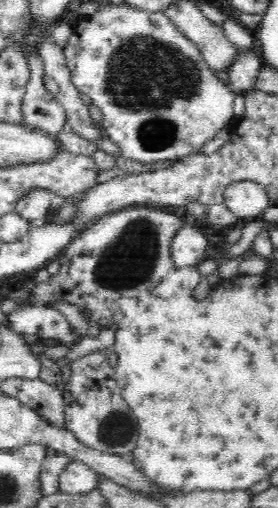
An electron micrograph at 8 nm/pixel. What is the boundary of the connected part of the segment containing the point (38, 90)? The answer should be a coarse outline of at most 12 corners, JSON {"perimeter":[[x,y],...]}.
{"perimeter":[[26,57],[28,126],[58,134],[66,111],[44,85],[42,57]]}

